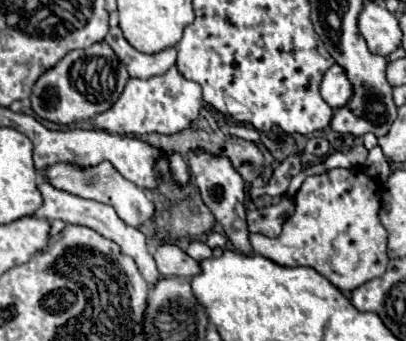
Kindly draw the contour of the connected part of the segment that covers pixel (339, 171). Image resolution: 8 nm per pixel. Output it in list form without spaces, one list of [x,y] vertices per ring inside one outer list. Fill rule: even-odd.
[[[333,168],[325,174],[307,176],[301,188],[297,190],[295,212],[283,224],[283,232],[277,238],[263,234],[249,234],[249,242],[255,254],[261,254],[281,266],[311,266],[321,276],[325,276],[341,292],[349,294],[357,286],[383,276],[387,268],[387,230],[379,222],[381,208],[381,186],[377,180],[367,176],[357,168]]]

